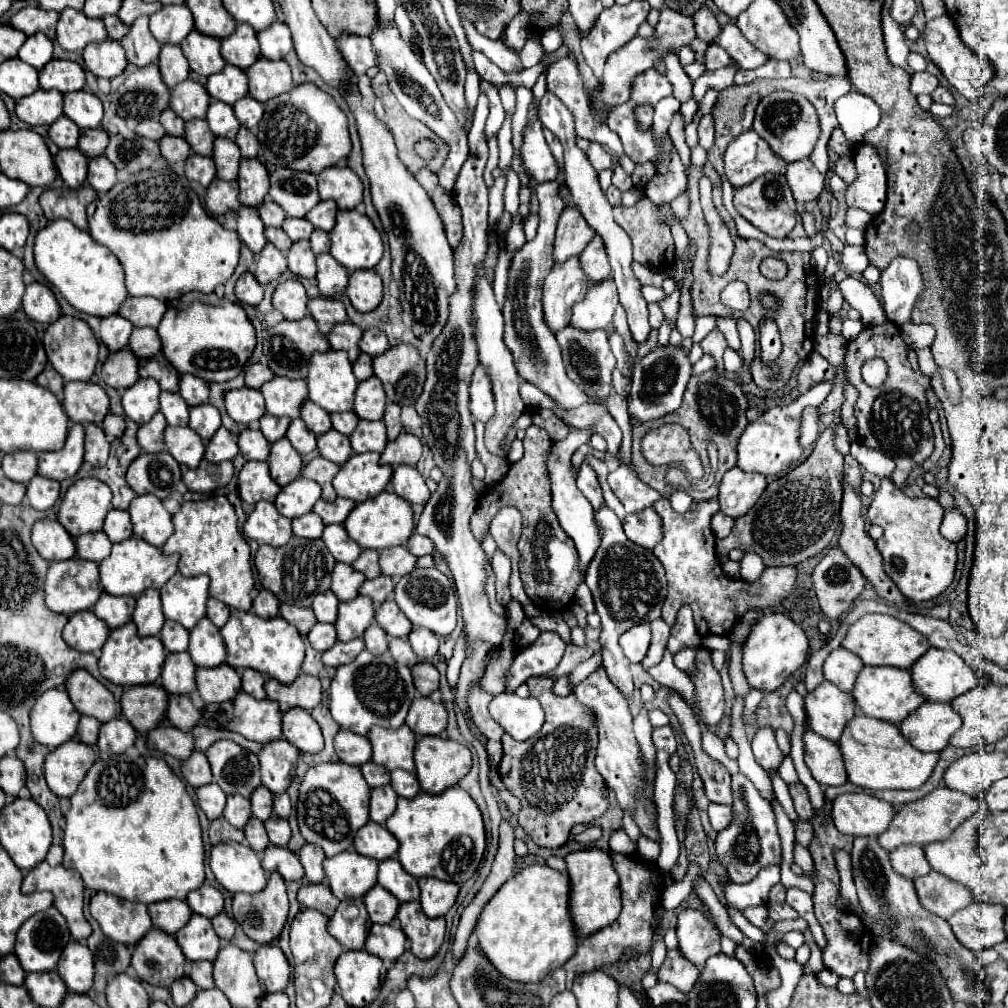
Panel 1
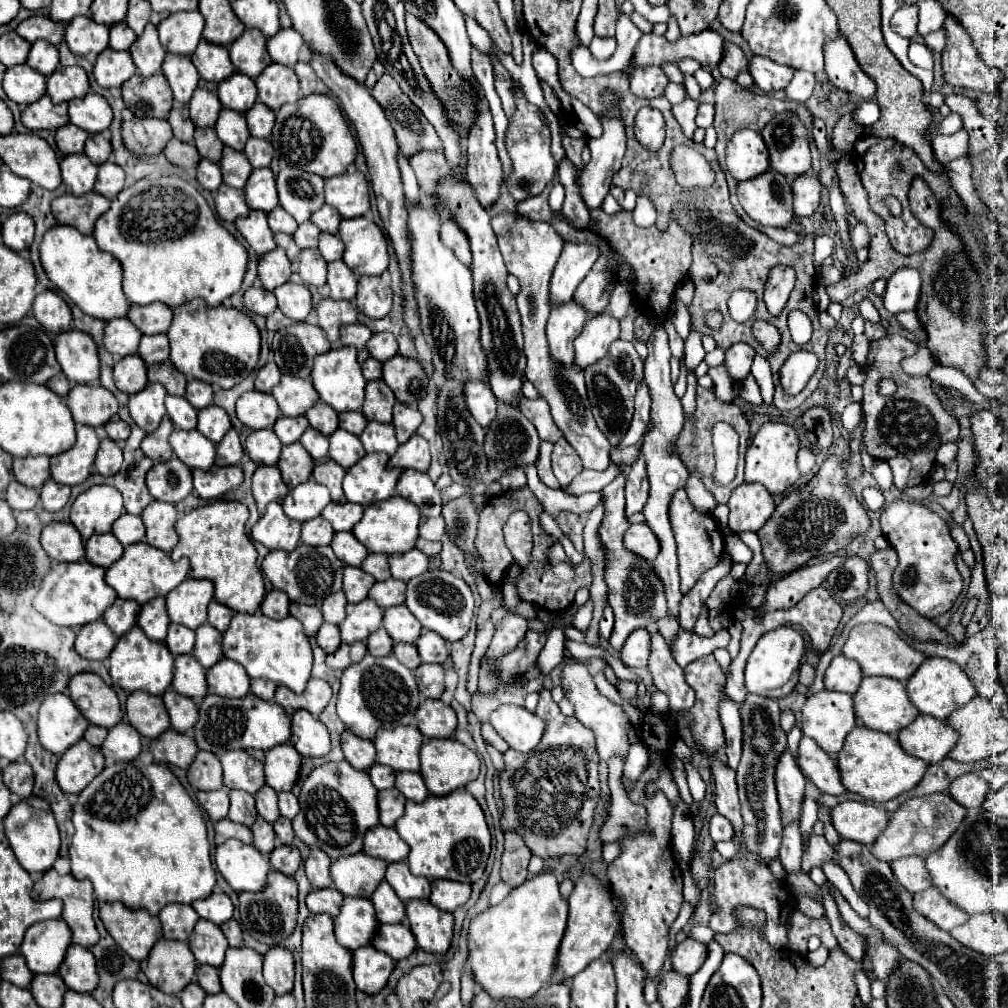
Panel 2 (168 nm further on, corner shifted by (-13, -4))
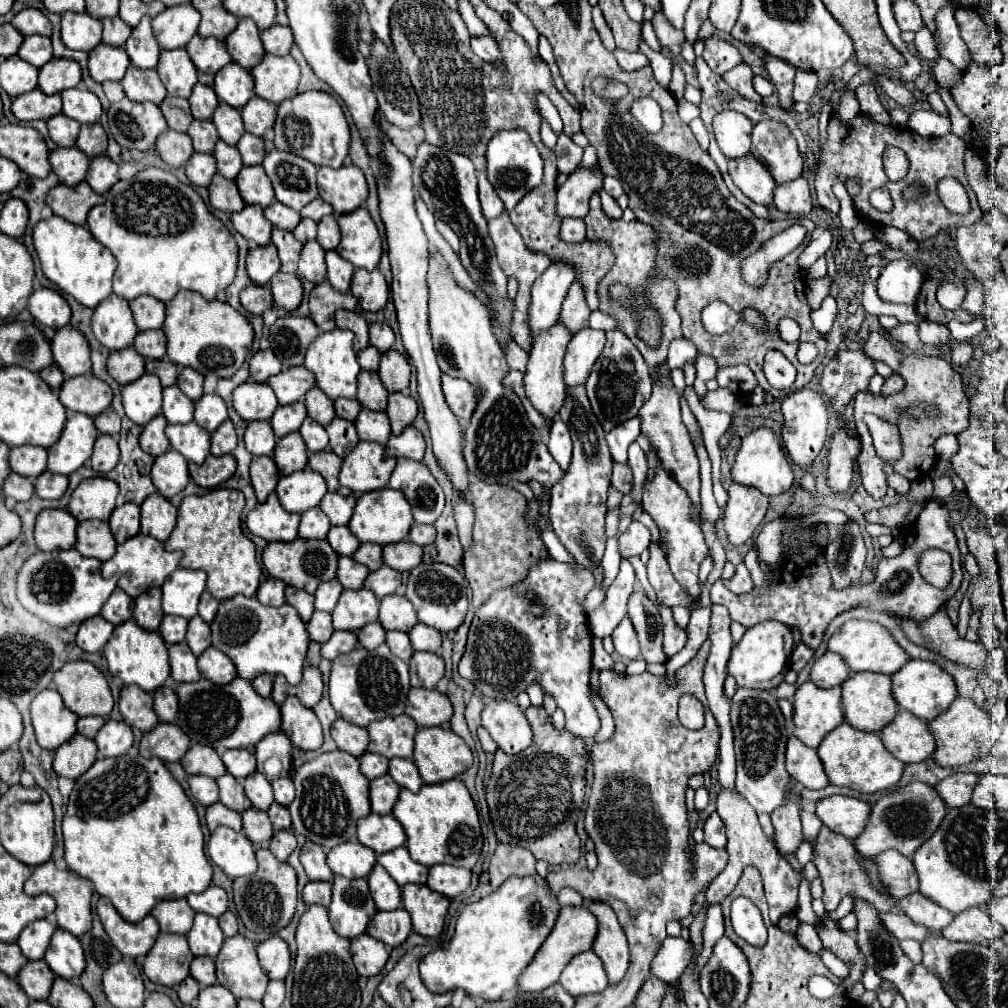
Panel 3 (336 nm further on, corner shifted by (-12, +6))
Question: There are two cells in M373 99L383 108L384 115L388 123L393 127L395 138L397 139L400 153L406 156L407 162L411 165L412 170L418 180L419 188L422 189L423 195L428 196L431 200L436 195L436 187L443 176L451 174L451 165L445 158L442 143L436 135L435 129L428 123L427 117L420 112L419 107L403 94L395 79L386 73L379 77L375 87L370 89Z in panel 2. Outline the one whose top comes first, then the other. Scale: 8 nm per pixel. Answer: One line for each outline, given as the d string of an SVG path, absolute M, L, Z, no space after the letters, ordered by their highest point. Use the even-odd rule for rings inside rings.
M386 73L379 77L375 87L370 89L373 99L379 106L383 108L384 115L387 117L388 123L393 127L395 138L397 139L400 153L406 158L411 155L415 155L415 152L420 150L442 150L442 143L436 135L435 129L428 123L427 117L420 112L419 107L416 107L415 103L412 103L411 99L408 99L407 95L403 94L403 90L399 88L395 79Z
M420 150L409 156L407 162L418 180L423 195L431 200L436 195L436 187L443 176L451 174L451 165L445 158L444 150Z

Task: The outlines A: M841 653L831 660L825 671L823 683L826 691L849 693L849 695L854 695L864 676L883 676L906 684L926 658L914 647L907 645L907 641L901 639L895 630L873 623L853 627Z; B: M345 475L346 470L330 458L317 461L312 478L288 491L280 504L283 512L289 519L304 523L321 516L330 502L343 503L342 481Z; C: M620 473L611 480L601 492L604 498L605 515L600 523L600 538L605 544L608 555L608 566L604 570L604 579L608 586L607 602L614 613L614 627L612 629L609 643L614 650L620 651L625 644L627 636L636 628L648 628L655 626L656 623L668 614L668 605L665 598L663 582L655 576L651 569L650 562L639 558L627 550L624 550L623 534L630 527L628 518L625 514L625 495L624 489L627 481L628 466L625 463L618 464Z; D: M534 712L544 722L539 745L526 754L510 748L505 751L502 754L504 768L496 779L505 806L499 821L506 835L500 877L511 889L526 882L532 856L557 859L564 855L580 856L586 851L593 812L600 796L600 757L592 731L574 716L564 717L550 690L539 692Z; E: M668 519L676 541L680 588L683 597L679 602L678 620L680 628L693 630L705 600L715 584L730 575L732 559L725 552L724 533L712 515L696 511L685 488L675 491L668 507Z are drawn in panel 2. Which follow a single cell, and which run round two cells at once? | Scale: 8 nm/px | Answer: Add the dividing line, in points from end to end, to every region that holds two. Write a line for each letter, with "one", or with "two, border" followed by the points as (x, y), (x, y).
A: two, border (841, 654), (852, 658), (858, 664), (863, 676)
B: two, border (311, 478), (327, 489), (331, 501)
C: one
D: two, border (505, 834), (508, 831), (513, 831), (517, 834), (532, 855)
E: two, border (724, 551), (718, 561), (708, 568), (696, 580), (694, 585), (683, 594)

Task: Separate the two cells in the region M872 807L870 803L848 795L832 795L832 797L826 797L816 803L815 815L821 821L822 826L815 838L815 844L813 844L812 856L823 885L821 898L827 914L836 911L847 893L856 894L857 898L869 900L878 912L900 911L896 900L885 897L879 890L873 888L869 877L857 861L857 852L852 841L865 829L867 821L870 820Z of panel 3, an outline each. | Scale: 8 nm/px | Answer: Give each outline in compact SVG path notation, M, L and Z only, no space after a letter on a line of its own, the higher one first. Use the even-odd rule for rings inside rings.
M832 795L816 803L815 815L823 826L853 841L865 829L872 807L858 797Z
M822 825L817 838L815 838L815 844L813 844L812 856L814 864L818 868L819 879L821 879L823 885L823 896L821 898L824 901L823 904L826 907L827 914L836 911L836 908L842 902L842 898L847 893L856 894L857 898L869 900L878 912L900 911L896 900L885 897L879 890L873 888L869 877L867 877L866 872L862 870L859 861L857 861L857 852L853 842L847 837L834 833L834 831Z

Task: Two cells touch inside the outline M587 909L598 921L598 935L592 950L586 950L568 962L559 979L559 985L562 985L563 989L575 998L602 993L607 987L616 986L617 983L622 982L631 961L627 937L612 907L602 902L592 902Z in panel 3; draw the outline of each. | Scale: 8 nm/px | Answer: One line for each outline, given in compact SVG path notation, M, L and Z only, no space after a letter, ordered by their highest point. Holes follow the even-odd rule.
M592 902L587 909L595 915L598 921L598 935L596 935L592 950L600 957L606 970L609 986L616 986L622 982L629 969L631 953L624 929L620 926L612 907L602 902Z
M586 950L565 965L559 985L577 998L602 993L609 987L609 982L600 957L593 950Z

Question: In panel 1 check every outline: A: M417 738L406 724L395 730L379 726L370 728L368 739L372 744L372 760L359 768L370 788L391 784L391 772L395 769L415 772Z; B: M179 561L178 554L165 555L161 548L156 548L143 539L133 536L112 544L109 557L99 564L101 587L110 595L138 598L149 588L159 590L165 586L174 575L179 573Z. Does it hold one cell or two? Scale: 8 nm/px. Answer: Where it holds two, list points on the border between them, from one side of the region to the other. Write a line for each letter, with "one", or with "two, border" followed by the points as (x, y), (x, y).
A: two, border (370, 760), (385, 766), (391, 771)
B: one

